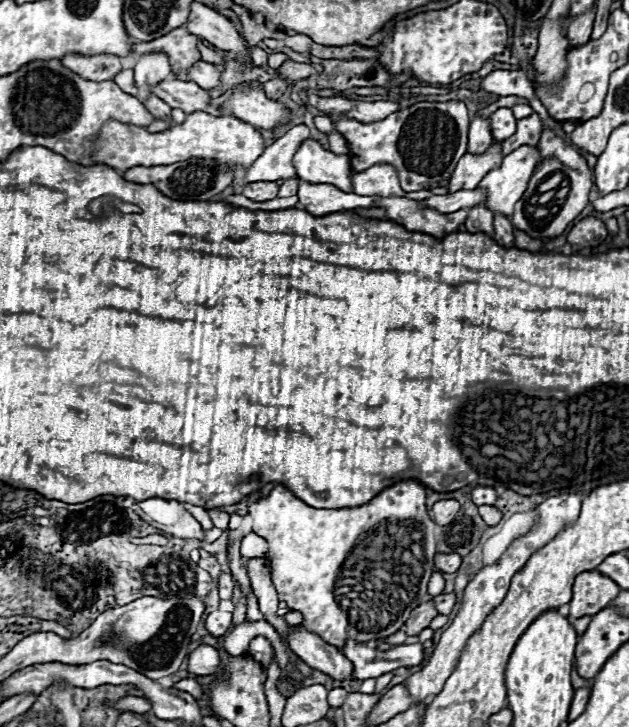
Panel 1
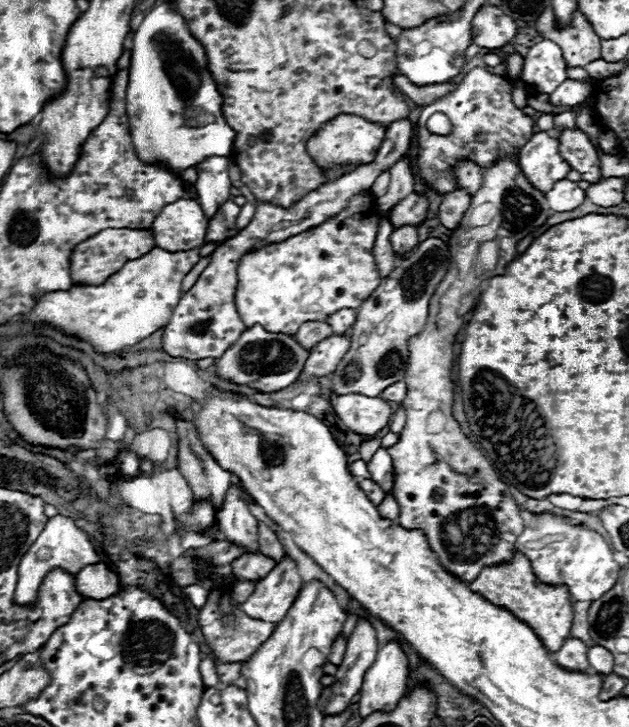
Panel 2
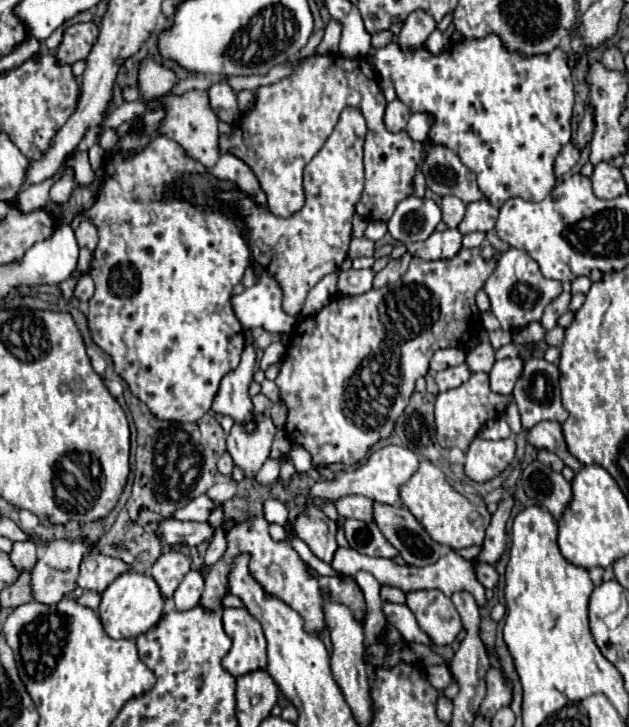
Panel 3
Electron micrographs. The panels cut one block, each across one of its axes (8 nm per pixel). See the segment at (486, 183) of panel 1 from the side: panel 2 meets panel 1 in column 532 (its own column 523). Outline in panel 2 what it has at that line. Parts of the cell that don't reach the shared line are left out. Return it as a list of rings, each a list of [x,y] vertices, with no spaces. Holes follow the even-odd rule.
[[[536,132],[520,148],[520,166],[526,178],[544,192],[552,190],[552,186],[572,170],[560,154],[558,138],[548,132]]]

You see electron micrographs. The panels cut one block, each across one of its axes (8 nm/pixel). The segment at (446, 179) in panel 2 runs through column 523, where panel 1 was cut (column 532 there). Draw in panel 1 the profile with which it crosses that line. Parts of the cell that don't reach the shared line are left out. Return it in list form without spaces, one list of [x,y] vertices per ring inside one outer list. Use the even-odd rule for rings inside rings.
[[[532,112],[526,118],[520,118],[516,122],[516,132],[510,138],[500,142],[500,154],[506,156],[506,154],[510,154],[512,150],[516,150],[516,148],[520,148],[524,144],[536,146],[538,140],[540,140],[540,130],[542,130],[542,120],[540,120],[540,116],[536,112]]]

